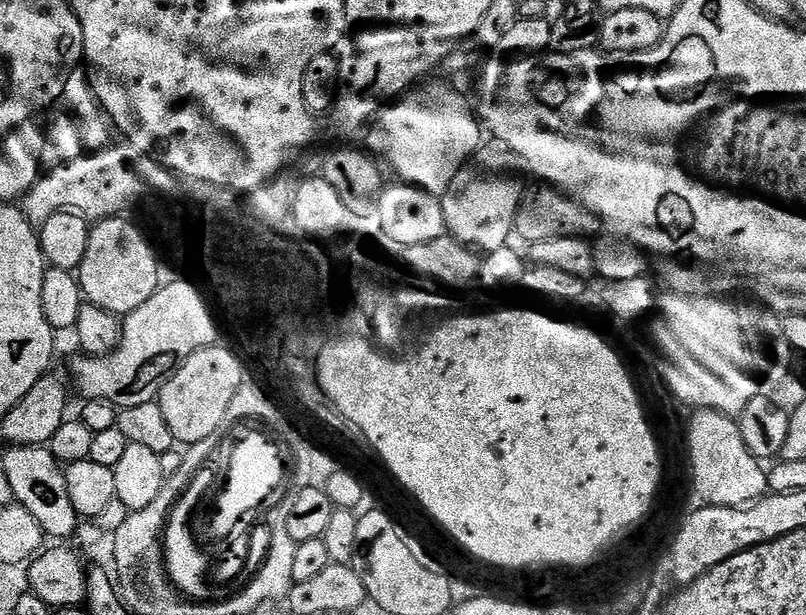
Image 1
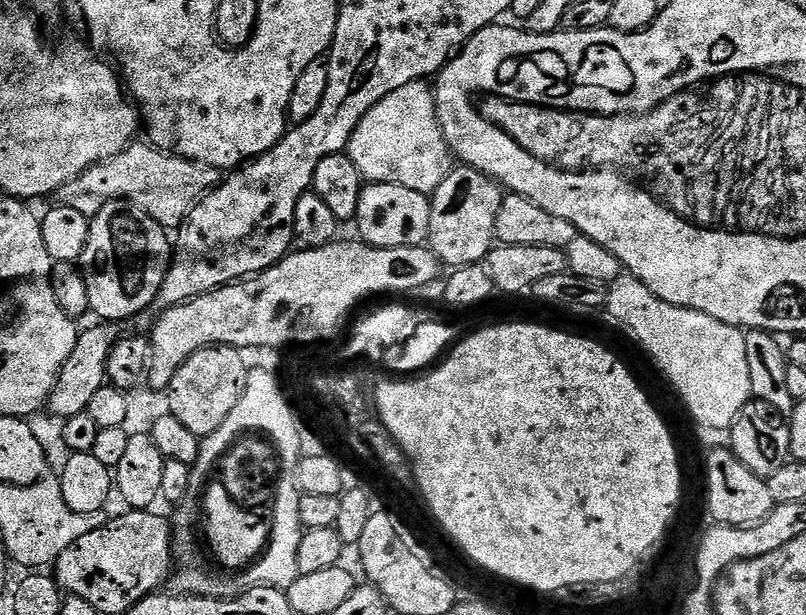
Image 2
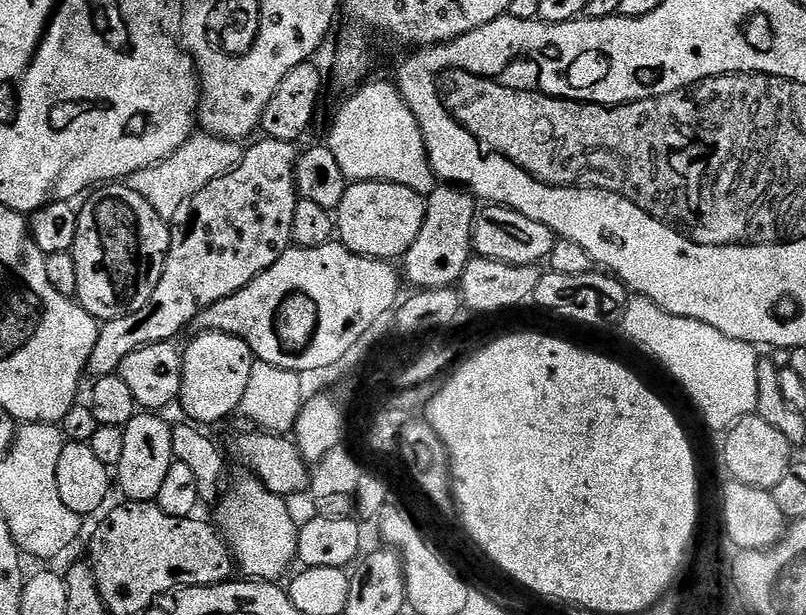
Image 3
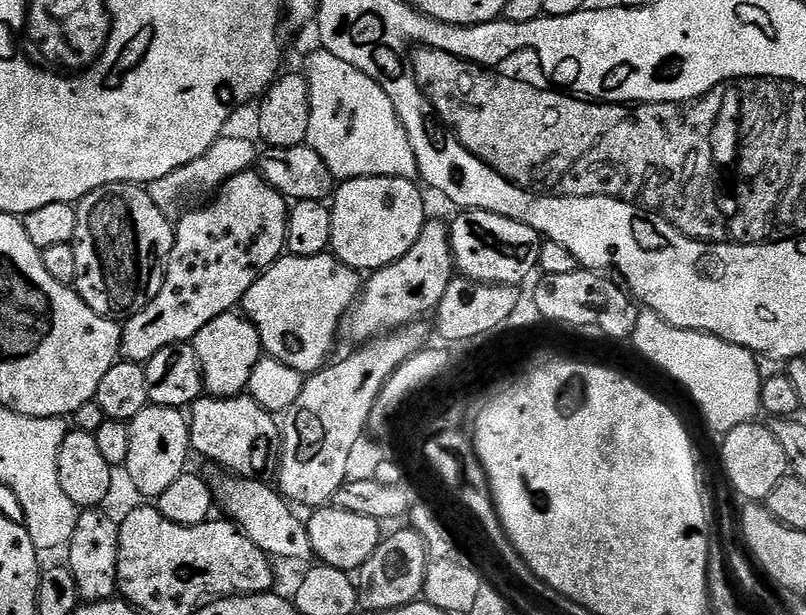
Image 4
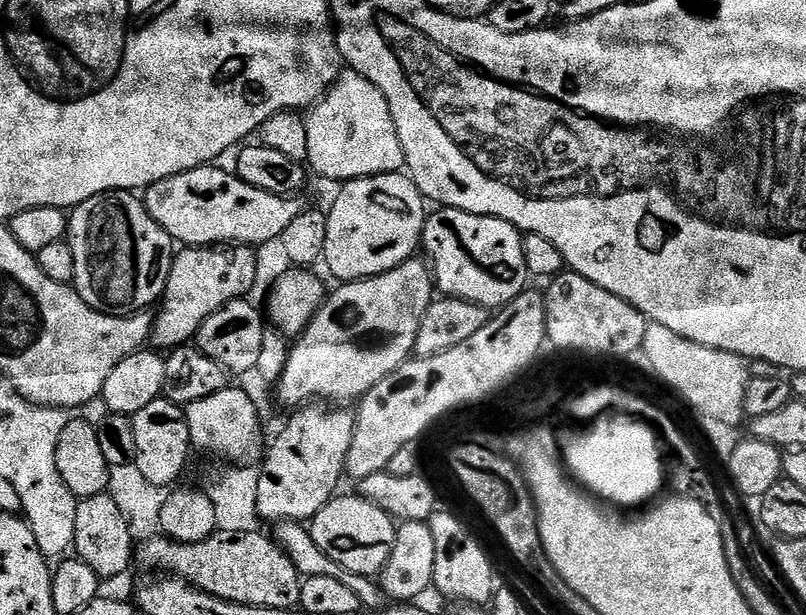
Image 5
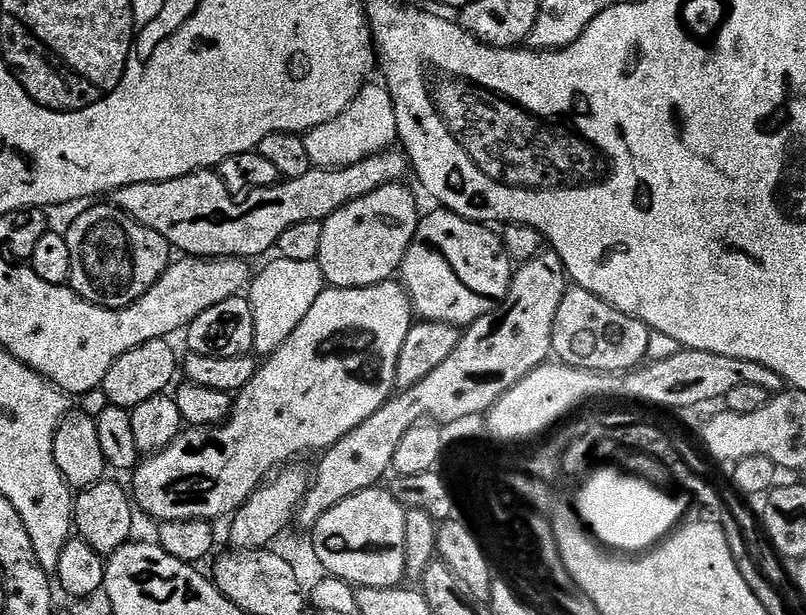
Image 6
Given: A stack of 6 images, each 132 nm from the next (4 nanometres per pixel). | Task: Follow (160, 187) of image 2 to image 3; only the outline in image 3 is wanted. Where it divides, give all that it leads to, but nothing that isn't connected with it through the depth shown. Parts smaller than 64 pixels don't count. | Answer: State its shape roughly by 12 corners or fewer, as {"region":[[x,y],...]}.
{"region":[[193,134],[127,177],[166,221],[242,162],[243,143]]}

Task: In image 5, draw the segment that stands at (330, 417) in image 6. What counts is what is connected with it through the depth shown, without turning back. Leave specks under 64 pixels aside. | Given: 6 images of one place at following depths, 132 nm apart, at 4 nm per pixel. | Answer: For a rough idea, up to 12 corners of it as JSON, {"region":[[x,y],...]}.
{"region":[[420,258],[344,282],[289,347],[288,410],[359,401],[413,355]]}

